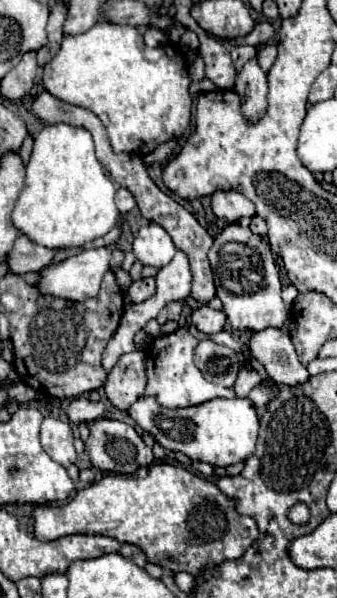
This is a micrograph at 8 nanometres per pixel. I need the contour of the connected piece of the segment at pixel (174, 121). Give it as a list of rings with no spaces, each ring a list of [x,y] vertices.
[[[101,21],[81,35],[65,35],[59,53],[43,67],[43,85],[57,99],[93,111],[105,125],[115,153],[125,151],[145,157],[147,153],[153,153],[163,141],[181,137],[191,123],[191,79],[185,55],[173,45],[161,45],[153,49],[147,47],[137,27]]]

